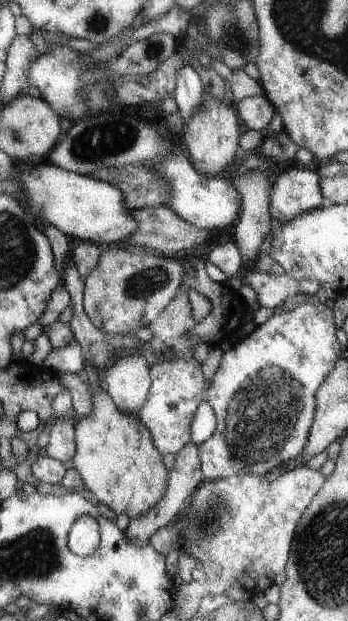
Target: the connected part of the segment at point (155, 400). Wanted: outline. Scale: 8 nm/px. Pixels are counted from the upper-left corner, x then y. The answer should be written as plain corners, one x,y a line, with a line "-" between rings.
168,350
165,358
161,362
155,362
148,373
149,392
135,415
149,431
153,446
159,454
177,454
190,441
192,416
206,389
202,379
201,359
183,360

